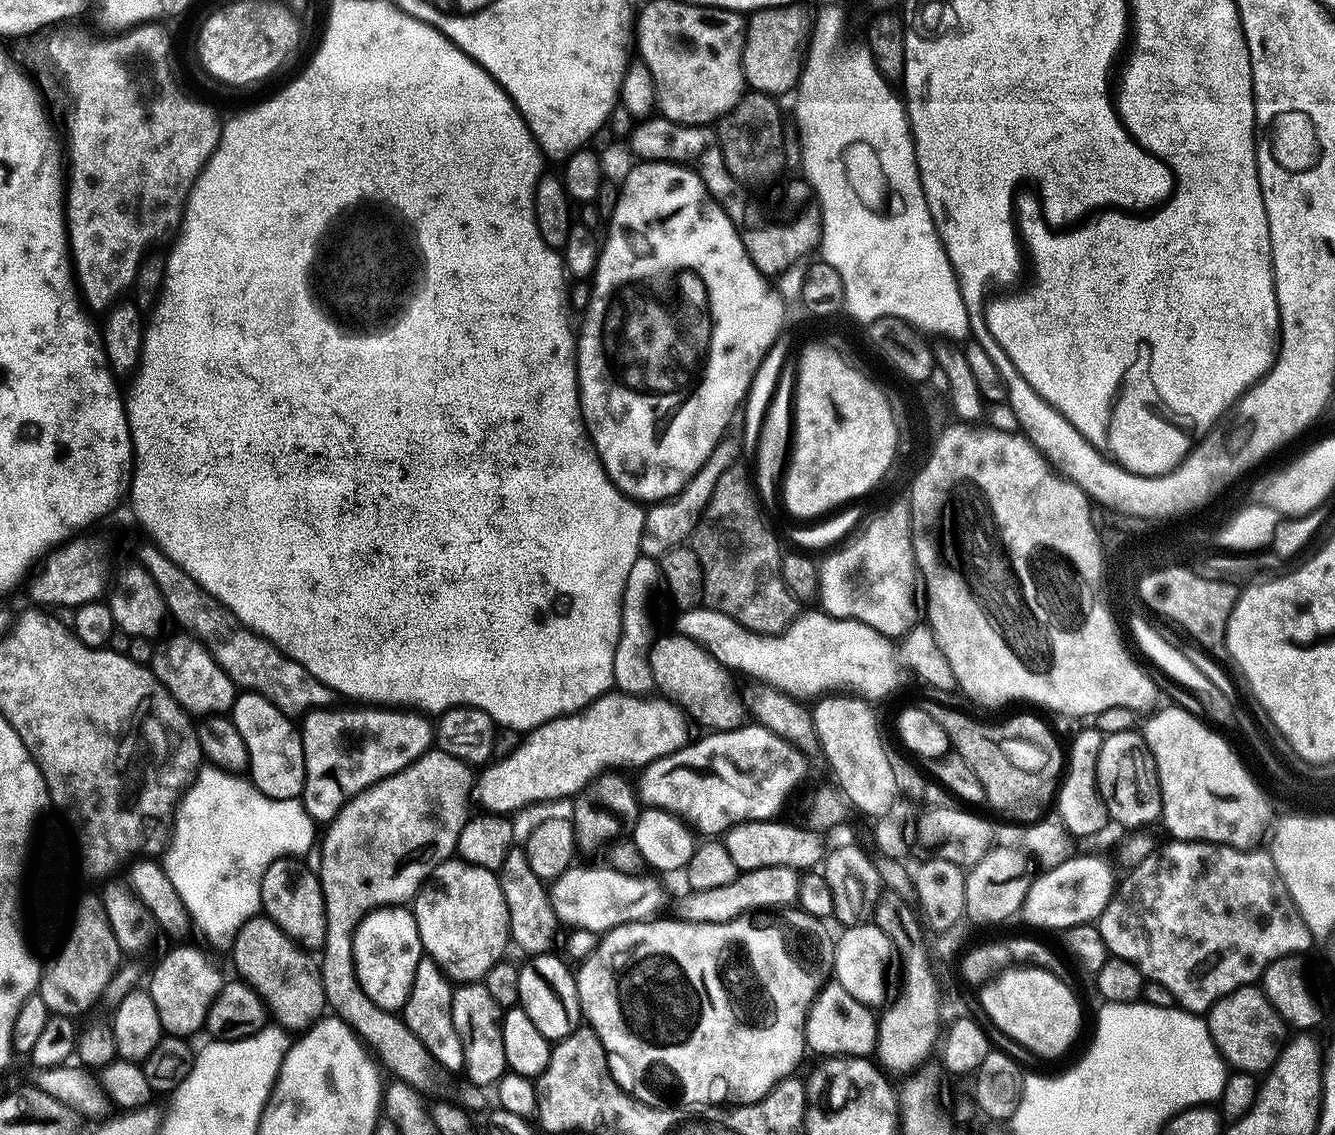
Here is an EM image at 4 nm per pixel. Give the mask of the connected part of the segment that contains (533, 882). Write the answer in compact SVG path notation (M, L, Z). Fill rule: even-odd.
M514 846L506 854L506 862L498 869L502 894L508 907L508 935L511 943L529 957L543 956L553 951L552 943L556 940L558 921L552 909L552 898L545 881L530 870L530 862L526 858L523 847Z

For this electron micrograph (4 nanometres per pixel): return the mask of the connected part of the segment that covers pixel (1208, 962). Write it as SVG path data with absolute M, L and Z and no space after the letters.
M1173 839L1159 852L1155 858L1142 860L1131 869L1128 877L1119 881L1112 901L1106 906L1106 910L1100 915L1098 921L1098 936L1109 948L1111 955L1118 960L1125 960L1134 966L1144 977L1154 983L1160 983L1170 990L1175 1003L1186 1012L1197 1014L1207 1013L1214 1002L1218 1002L1226 994L1230 994L1239 988L1245 988L1248 984L1256 984L1263 977L1268 965L1283 956L1299 956L1307 953L1307 948L1314 944L1310 930L1306 930L1306 922L1302 922L1302 914L1294 906L1290 894L1284 885L1284 879L1278 874L1278 866L1274 866L1271 851L1245 850L1232 848L1229 844L1209 844L1207 840L1177 840Z

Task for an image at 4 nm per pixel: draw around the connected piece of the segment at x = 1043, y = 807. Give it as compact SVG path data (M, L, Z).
M956 708L948 709L946 714L954 719L954 722L944 718L940 720L940 725L942 730L946 730L951 751L966 758L966 766L970 766L970 770L978 774L978 782L982 782L984 787L987 807L1001 812L1008 820L1017 820L1020 826L1034 824L1053 807L1066 767L1066 752L1056 733L1045 721L1043 724L1036 716L1012 716L1001 724L983 724L982 721L975 720L974 717L967 716Z

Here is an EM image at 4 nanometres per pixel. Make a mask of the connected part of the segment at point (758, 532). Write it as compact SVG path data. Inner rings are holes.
M730 465L718 478L709 504L692 532L690 547L702 562L703 603L763 636L775 636L801 615L802 604L792 597L782 578L780 544L760 513L762 504L753 473L742 465Z

